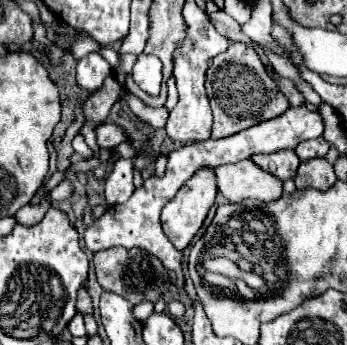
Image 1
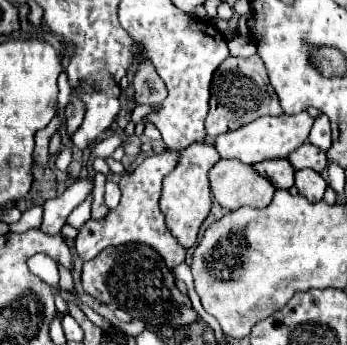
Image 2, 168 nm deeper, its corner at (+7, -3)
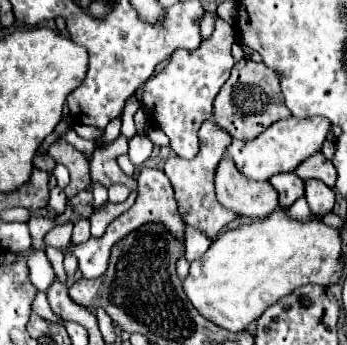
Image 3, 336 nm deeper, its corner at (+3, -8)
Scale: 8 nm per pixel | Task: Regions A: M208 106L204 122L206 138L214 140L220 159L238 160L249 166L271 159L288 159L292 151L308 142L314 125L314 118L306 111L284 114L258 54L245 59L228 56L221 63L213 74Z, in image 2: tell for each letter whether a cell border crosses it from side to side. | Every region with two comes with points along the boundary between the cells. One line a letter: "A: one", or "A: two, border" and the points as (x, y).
A: two, border (283, 114), (264, 115), (244, 124), (238, 129), (221, 133), (213, 139)

